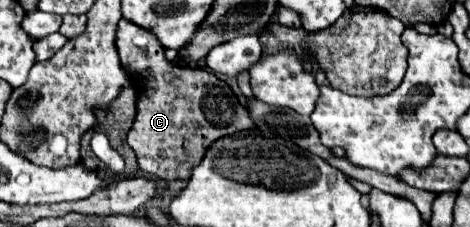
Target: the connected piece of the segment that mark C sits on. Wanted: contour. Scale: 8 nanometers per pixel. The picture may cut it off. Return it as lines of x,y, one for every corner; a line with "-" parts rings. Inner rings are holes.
123,18
117,26
115,46
119,50
121,66
125,68
133,88
137,90
137,116
131,130
127,132
127,144
133,148
137,164
143,172
151,172
151,176
157,176
161,180
189,180
193,168
201,164
207,148
215,140
241,130
251,130
255,126
225,82
201,68
191,70
171,64
165,58
165,49
157,44
157,38
151,32
145,32
145,28
137,28
137,24

